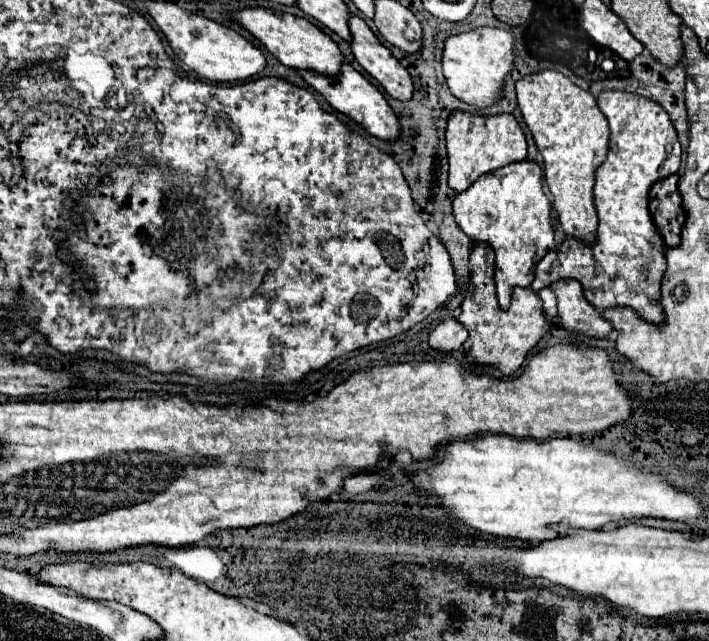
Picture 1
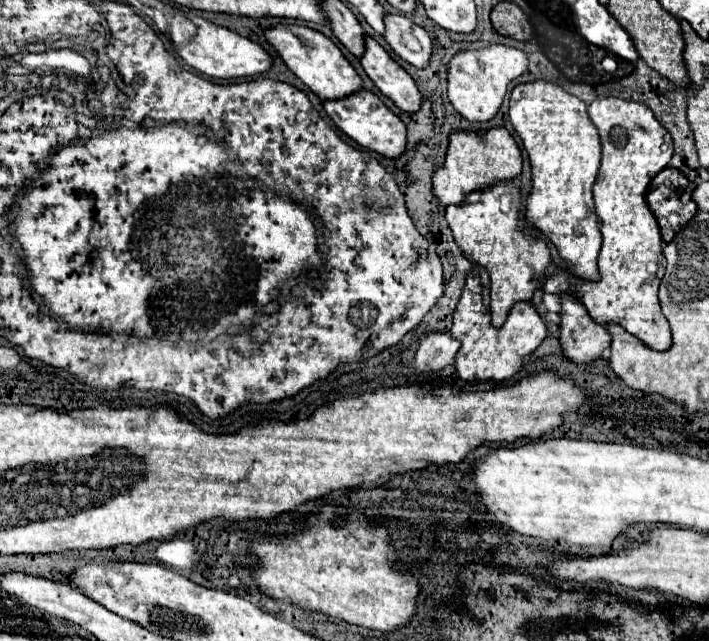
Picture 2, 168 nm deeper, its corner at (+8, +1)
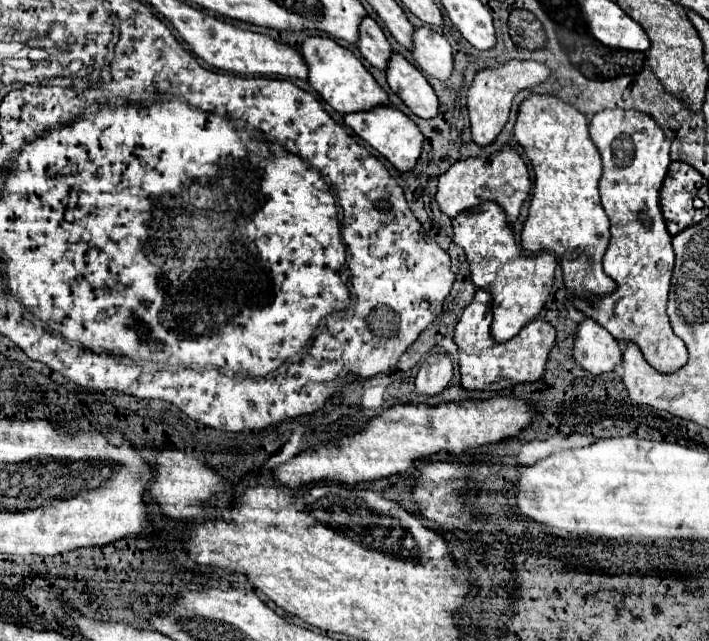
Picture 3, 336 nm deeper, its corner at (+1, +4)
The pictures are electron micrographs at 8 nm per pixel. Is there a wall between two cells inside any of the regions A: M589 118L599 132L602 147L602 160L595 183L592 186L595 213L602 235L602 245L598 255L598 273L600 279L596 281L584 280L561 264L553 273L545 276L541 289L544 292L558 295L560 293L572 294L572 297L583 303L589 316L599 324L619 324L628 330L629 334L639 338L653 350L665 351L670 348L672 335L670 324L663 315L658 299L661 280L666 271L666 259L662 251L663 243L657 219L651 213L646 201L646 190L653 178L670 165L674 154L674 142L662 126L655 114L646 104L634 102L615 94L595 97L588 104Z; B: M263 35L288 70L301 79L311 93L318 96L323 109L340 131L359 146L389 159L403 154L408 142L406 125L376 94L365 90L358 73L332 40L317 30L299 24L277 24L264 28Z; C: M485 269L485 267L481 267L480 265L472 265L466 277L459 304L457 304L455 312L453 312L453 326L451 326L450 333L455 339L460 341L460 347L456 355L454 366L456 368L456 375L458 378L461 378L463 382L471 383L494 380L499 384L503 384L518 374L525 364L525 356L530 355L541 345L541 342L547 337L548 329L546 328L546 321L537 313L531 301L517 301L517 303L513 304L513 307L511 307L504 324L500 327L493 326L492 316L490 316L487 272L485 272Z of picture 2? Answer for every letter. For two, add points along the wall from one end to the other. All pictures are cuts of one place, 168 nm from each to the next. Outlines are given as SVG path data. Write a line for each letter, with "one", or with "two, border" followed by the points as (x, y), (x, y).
A: one
B: two, border (363, 88), (361, 87), (344, 97), (321, 101)
C: one

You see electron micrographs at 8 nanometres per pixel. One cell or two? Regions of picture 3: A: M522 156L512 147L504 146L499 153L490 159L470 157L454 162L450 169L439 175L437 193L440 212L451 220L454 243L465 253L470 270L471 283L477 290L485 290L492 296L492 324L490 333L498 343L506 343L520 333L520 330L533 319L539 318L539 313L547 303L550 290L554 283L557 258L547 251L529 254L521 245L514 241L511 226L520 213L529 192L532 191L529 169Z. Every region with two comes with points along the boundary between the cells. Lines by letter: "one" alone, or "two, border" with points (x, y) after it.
A: two, border (450, 219), (487, 200), (495, 202), (503, 210), (510, 226)

